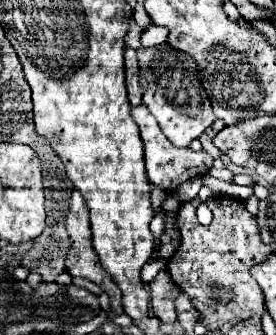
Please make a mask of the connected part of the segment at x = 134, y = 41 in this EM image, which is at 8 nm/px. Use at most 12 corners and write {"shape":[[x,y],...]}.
{"shape":[[131,19],[127,45],[131,49],[141,47],[141,31]]}

